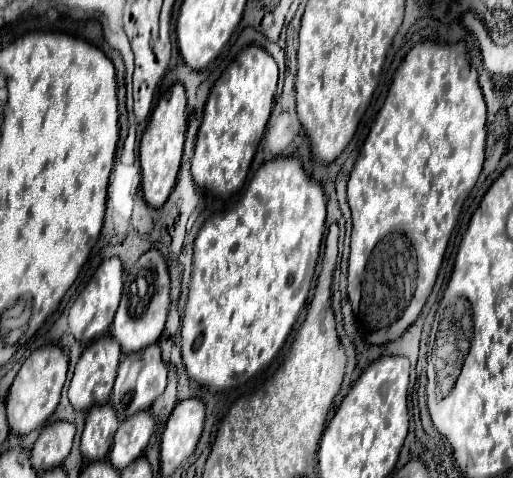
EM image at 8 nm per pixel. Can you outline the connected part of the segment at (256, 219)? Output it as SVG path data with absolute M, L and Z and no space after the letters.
M297 155L263 163L233 209L211 215L193 243L193 275L181 327L181 353L187 375L213 391L231 389L267 367L283 347L303 309L319 259L325 229L325 193L305 173Z

